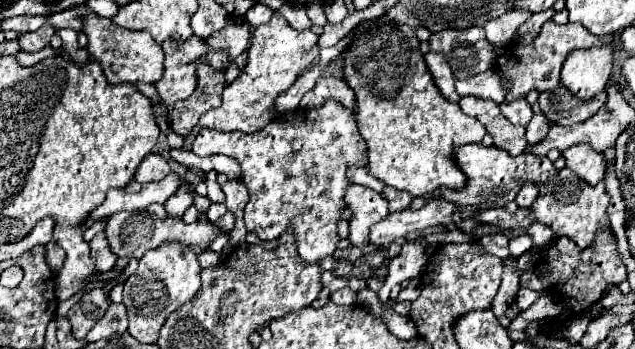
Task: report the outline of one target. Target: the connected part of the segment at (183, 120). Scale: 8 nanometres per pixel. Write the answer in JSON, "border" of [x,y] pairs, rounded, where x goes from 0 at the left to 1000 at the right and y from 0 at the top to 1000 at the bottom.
{"border":[[[321,175],[309,192],[309,221],[312,244],[306,266],[290,289],[274,295],[268,312],[268,358],[287,393],[293,393],[309,364],[318,324],[346,307],[350,261],[356,249],[353,203],[337,198]]]}

